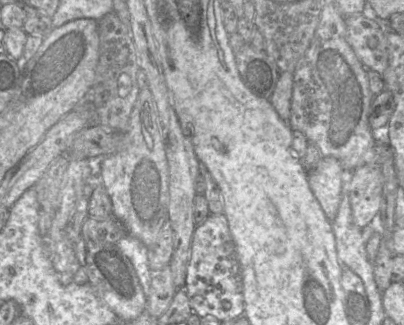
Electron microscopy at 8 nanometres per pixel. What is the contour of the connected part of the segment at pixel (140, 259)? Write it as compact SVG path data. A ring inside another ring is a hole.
M131 235L124 236L115 245L131 262L143 293L147 296L152 280L148 265L148 248Z

